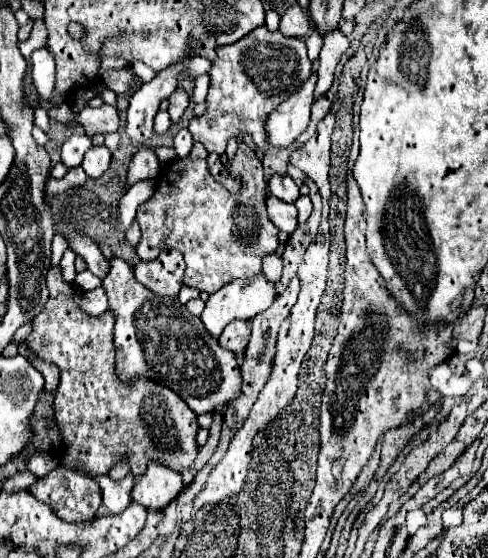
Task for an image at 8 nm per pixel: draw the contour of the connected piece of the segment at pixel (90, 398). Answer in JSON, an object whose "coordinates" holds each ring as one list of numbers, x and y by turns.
{"coordinates":[[58,266,50,268,46,284,50,298,32,320,34,330,26,344,42,360,60,368,60,386,54,398,58,426,66,444,60,464,86,476,102,476,122,456,130,454,134,476,142,476,152,460,184,474,198,452,196,434,200,426,196,414,178,394,156,382,142,378,132,386,124,386,114,372,114,314,104,312,96,318,84,314,72,300,80,294,80,288,66,284]]}

